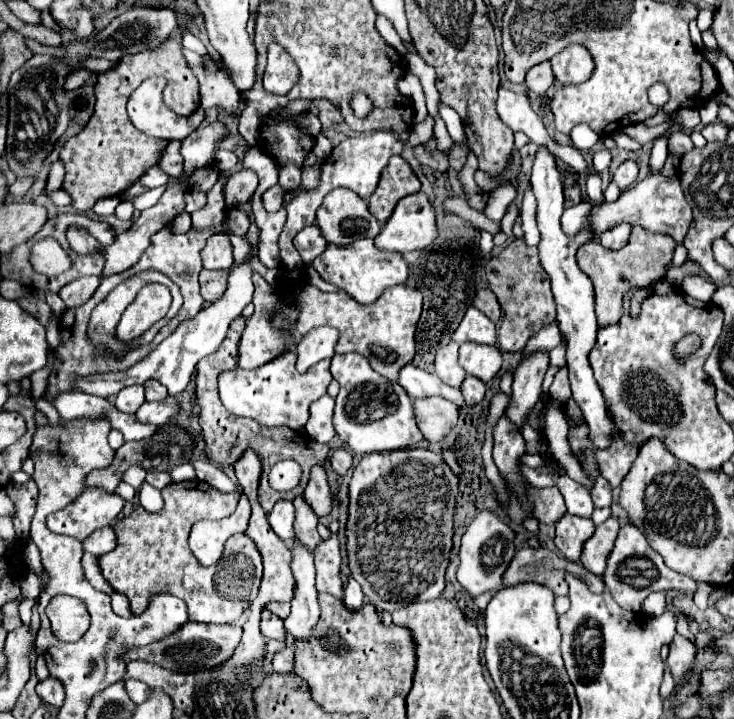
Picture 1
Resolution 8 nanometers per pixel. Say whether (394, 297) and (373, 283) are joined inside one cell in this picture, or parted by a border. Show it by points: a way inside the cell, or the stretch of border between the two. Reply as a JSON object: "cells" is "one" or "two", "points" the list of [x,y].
{"cells":"two","points":[[338,289],[347,292],[359,304],[369,305],[374,304],[383,295],[383,292],[386,292],[389,288],[408,283]]}

